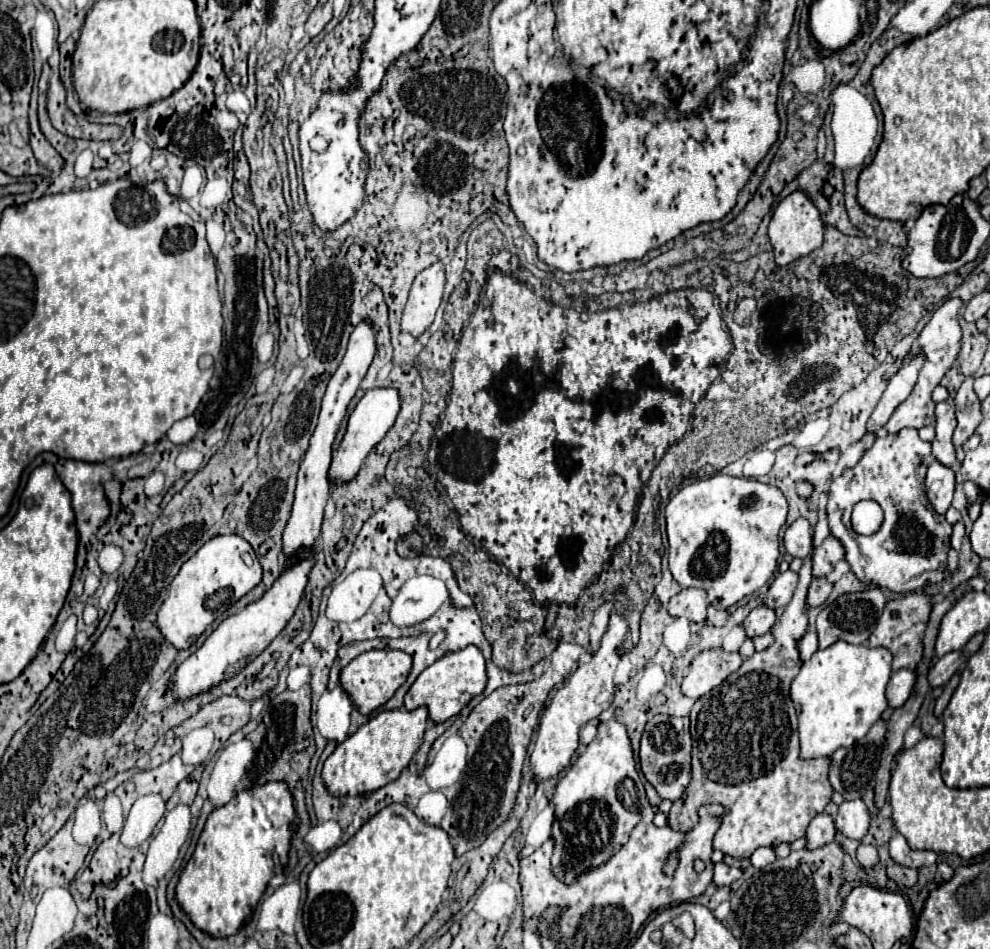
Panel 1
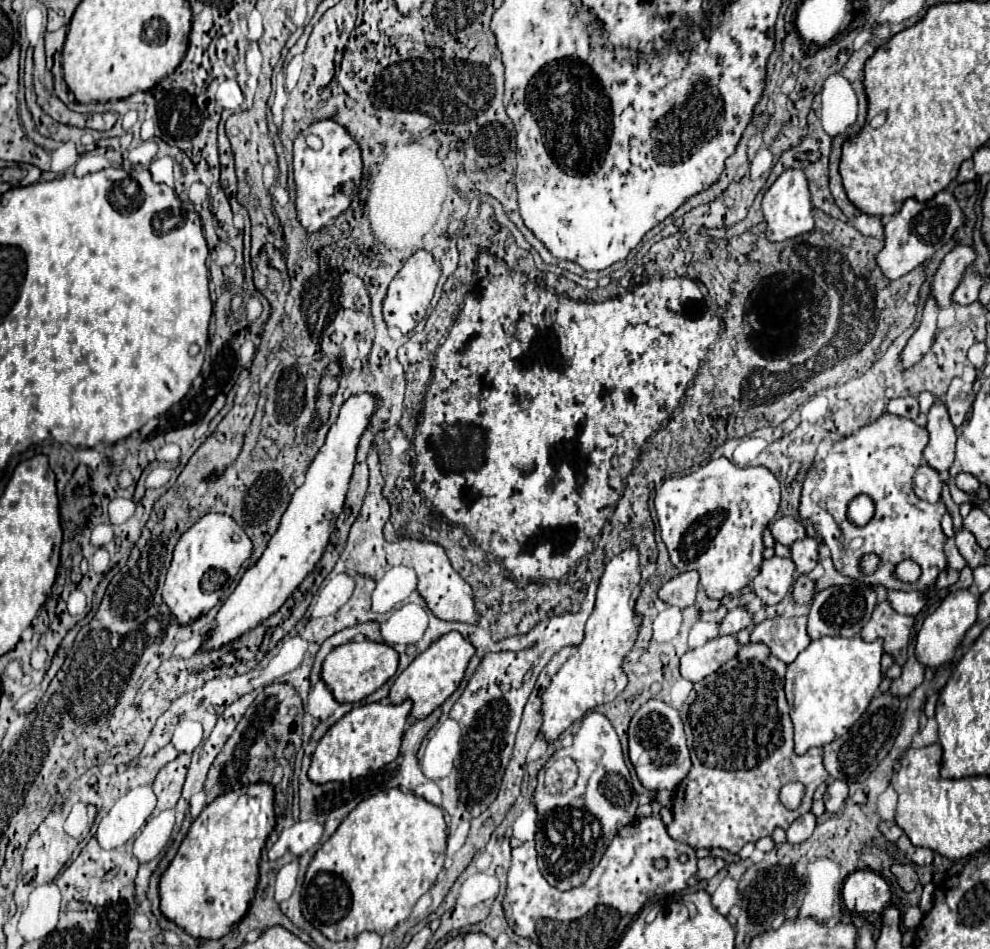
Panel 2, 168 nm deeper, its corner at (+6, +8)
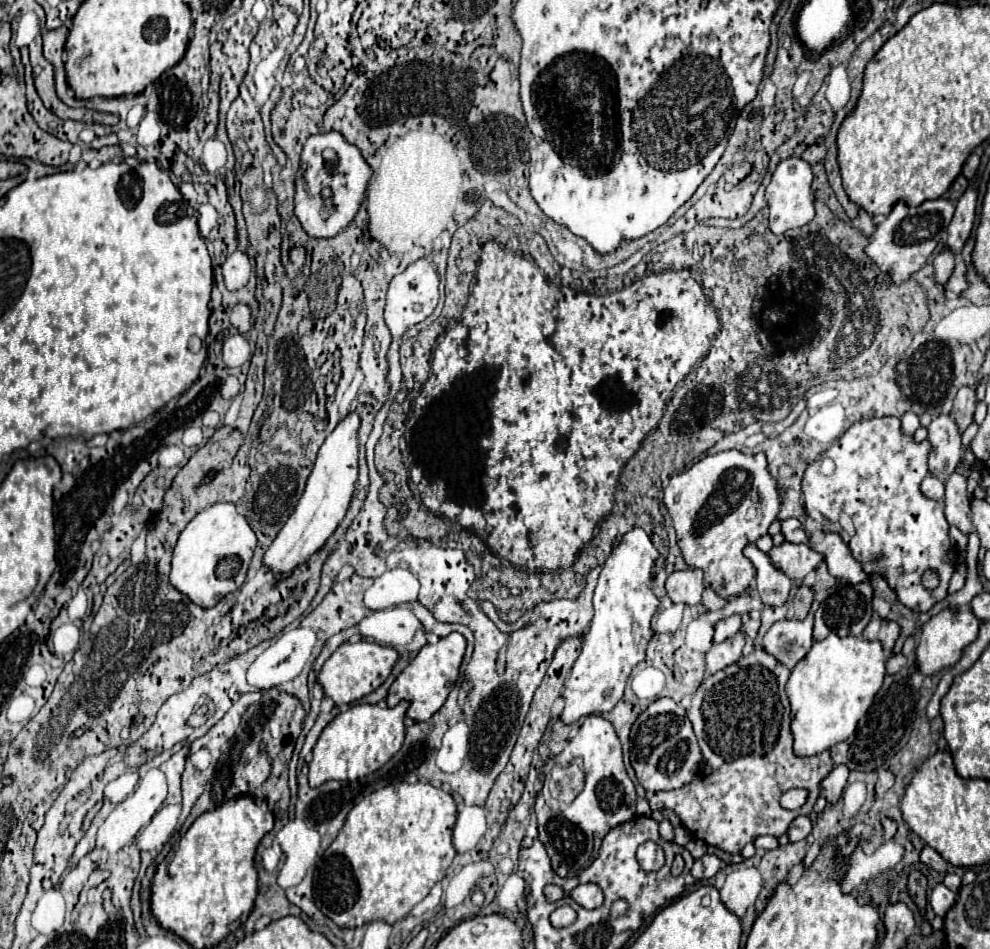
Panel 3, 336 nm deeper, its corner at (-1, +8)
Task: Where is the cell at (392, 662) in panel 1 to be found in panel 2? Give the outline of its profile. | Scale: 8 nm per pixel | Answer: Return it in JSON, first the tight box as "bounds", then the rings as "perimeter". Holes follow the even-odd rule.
{"bounds":[320,641,398,703],"perimeter":[[[350,641],[328,653],[320,677],[338,703],[358,703],[376,689],[380,689],[396,673],[396,667],[398,667],[398,653],[390,645],[374,641],[362,643]]]}

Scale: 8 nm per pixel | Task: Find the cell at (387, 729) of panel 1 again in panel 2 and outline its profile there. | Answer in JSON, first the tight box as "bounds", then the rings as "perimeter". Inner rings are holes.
{"bounds":[308,701,412,783],"perimeter":[[[404,701],[402,705],[368,703],[348,711],[318,741],[316,751],[312,753],[308,779],[314,783],[350,781],[356,777],[364,777],[370,771],[378,771],[386,763],[394,761],[400,751],[400,739],[402,739],[410,709],[412,709],[412,703]]]}

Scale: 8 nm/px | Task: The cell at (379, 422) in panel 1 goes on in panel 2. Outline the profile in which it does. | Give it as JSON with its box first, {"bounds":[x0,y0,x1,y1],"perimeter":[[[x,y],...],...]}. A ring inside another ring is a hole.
{"bounds":[206,393,378,649],"perimeter":[[[370,393],[354,395],[342,405],[336,423],[330,427],[326,435],[324,445],[320,447],[320,451],[316,453],[314,461],[306,471],[304,485],[298,487],[296,493],[292,495],[290,505],[282,515],[274,537],[270,537],[266,545],[266,551],[242,575],[238,587],[232,591],[232,595],[218,611],[214,629],[206,639],[208,649],[218,649],[220,645],[230,643],[232,639],[242,637],[244,633],[254,629],[260,621],[270,617],[320,561],[328,545],[330,533],[334,531],[336,519],[344,507],[344,497],[356,461],[358,439],[368,427],[370,415],[376,411],[376,407],[378,407],[378,399],[374,399],[374,395]]]}

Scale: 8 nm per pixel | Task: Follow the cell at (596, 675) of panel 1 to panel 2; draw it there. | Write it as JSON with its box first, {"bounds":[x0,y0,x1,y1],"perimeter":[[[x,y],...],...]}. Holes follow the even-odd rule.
{"bounds":[540,545,642,739],"perimeter":[[[632,545],[606,563],[598,583],[594,611],[586,621],[584,641],[576,647],[576,653],[558,669],[558,673],[552,677],[552,683],[542,697],[544,721],[540,733],[544,735],[544,739],[556,739],[564,729],[568,729],[588,711],[596,709],[598,705],[614,701],[614,697],[624,691],[628,677],[622,669],[622,663],[630,653],[630,649],[634,647],[642,623],[642,617],[638,617],[632,603],[632,591],[638,583],[640,583],[640,557],[638,549]]]}

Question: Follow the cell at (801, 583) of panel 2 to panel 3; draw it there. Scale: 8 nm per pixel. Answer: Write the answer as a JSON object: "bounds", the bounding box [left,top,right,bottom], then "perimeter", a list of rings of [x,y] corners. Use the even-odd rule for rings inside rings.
{"bounds":[793,585,813,619],"perimeter":[[[801,585],[795,593],[795,599],[793,599],[793,605],[795,605],[795,619],[803,619],[809,609],[811,609],[811,603],[813,603],[813,589],[807,587],[807,585]]]}

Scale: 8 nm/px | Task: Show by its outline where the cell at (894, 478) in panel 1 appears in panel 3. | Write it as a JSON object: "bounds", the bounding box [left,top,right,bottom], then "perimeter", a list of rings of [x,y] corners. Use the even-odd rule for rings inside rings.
{"bounds":[801,417,957,613],"perimeter":[[[899,417],[865,419],[865,421],[859,421],[859,423],[851,425],[851,427],[845,431],[843,437],[839,437],[839,439],[837,439],[837,441],[835,441],[817,461],[813,461],[813,463],[807,467],[805,477],[803,477],[803,483],[801,483],[801,485],[803,485],[803,497],[805,497],[805,511],[807,511],[807,517],[811,517],[813,521],[817,521],[827,533],[833,531],[833,533],[839,533],[843,539],[847,539],[849,551],[851,551],[851,555],[863,565],[863,571],[865,571],[867,575],[881,575],[881,577],[891,585],[891,589],[895,589],[899,601],[901,601],[905,607],[909,607],[911,611],[915,611],[915,613],[927,613],[935,603],[939,603],[941,599],[945,599],[947,587],[949,587],[949,579],[951,579],[951,575],[953,575],[953,571],[955,571],[955,565],[957,565],[957,551],[953,551],[953,545],[951,545],[951,541],[949,541],[949,533],[947,533],[947,531],[949,531],[949,523],[947,523],[947,519],[945,519],[945,505],[943,505],[943,501],[927,499],[927,497],[921,493],[921,489],[919,489],[923,477],[929,473],[929,469],[927,469],[927,455],[929,455],[929,449],[931,449],[931,445],[929,445],[927,439],[921,441],[921,443],[917,443],[917,441],[913,439],[913,435],[905,435],[905,433],[903,433],[903,429],[901,429],[901,419],[899,419]],[[823,459],[831,459],[831,461],[835,463],[833,473],[829,473],[829,475],[821,473],[821,463],[823,463]],[[841,513],[845,513],[845,515],[849,515],[849,517],[853,519],[853,525],[855,525],[855,531],[857,531],[855,537],[847,537],[845,531],[841,529],[839,521],[835,521],[835,519],[837,519],[835,515],[841,515]],[[929,569],[937,571],[937,575],[939,575],[939,585],[937,585],[935,589],[927,589],[927,587],[923,587],[923,583],[921,583],[923,573],[929,571]]]}

